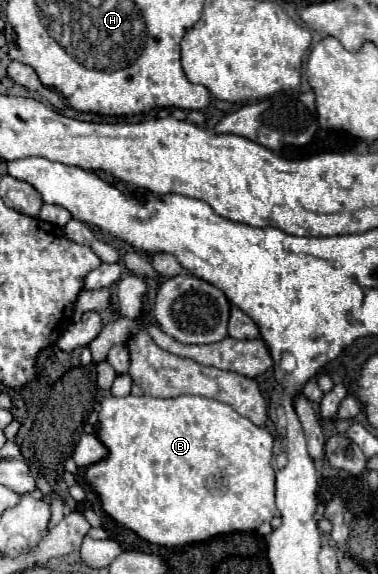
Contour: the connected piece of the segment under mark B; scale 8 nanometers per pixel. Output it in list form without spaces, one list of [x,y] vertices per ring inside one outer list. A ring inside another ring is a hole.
[[[109,396],[101,402],[99,412],[99,440],[107,448],[107,456],[101,462],[95,462],[87,468],[87,480],[97,490],[103,510],[119,524],[127,526],[135,534],[139,534],[143,540],[175,548],[185,546],[191,542],[201,542],[207,538],[217,536],[217,518],[219,518],[219,534],[227,532],[251,532],[257,530],[263,522],[271,522],[275,516],[279,516],[279,510],[275,506],[275,472],[271,468],[271,450],[273,450],[273,436],[261,428],[255,426],[251,420],[239,416],[229,404],[209,400],[203,396],[175,396],[175,398],[153,398],[153,396],[123,396],[115,398]]]

